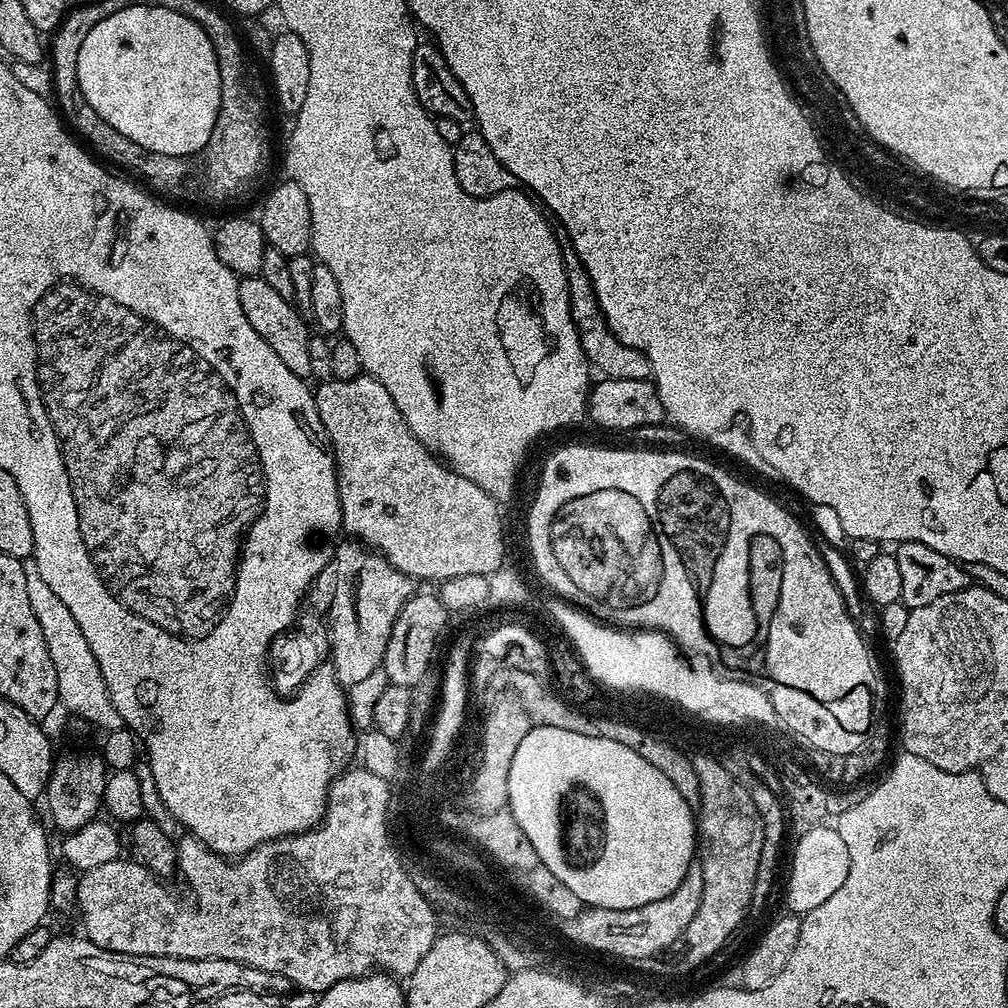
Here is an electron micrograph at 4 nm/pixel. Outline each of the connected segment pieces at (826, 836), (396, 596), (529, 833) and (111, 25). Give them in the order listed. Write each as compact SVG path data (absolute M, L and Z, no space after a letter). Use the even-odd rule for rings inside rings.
M828 824L818 825L797 837L792 856L790 878L786 886L784 900L789 913L803 916L817 906L822 906L830 895L838 890L849 873L849 850L835 827Z
M351 538L345 541L345 544L335 545L334 555L330 561L331 571L336 571L336 585L332 588L332 605L328 608L326 636L330 641L330 663L336 672L338 682L341 686L351 686L382 667L386 642L390 642L390 634L394 630L394 622L402 606L406 606L406 602L414 594L414 580L413 577L402 574L379 552L371 551Z
M550 725L529 727L518 750L514 750L514 758L510 763L508 806L527 845L533 848L541 863L589 908L641 908L650 902L658 902L671 896L680 888L689 868L693 867L694 857L698 852L697 817L694 815L693 805L686 798L682 798L682 794L678 794L678 786L674 786L674 782L670 782L670 778L666 778L662 770L650 766L650 762L646 762L642 754L634 754L630 746L622 746L622 742L614 742L606 737L588 736L586 733L575 733L573 730L562 730Z
M127 6L124 12L109 11L104 21L98 22L96 28L90 30L87 38L83 39L82 48L78 53L77 86L79 95L90 106L96 108L96 113L104 118L114 130L126 134L126 138L140 136L138 146L145 148L148 144L164 144L164 157L188 158L188 144L208 145L208 133L214 130L218 119L218 69L216 66L216 51L208 43L208 35L198 26L196 20L186 20L182 14L162 10L158 6Z

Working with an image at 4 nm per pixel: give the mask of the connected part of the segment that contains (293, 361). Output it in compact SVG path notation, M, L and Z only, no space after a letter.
M245 276L240 280L238 302L242 302L242 314L246 314L250 326L258 330L262 342L266 342L266 346L270 346L270 350L278 354L278 358L293 374L308 380L312 375L309 351L311 335L308 330L310 324L305 317L305 321L300 317L303 316L301 309L293 301L282 298L282 294L273 290L270 282L266 282L261 276Z

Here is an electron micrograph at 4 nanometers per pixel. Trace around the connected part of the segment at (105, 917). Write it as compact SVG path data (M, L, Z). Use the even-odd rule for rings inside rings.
M352 766L340 773L332 781L328 789L328 809L324 811L324 818L315 828L299 832L293 836L283 836L265 844L259 844L254 850L239 858L220 856L214 850L205 846L197 836L181 835L178 840L178 872L188 883L192 891L192 900L179 900L165 881L156 876L149 868L144 867L135 858L117 858L104 862L83 873L76 882L75 907L80 908L80 920L84 923L83 935L94 946L107 952L114 952L118 956L177 956L178 958L222 958L223 960L237 960L246 966L254 966L258 970L266 970L274 974L282 974L290 978L290 982L297 989L319 994L325 992L343 980L356 980L359 976L367 976L379 970L384 974L391 974L397 978L411 976L413 970L426 958L426 950L434 946L438 929L436 929L437 909L424 898L414 884L408 884L403 874L398 874L395 859L389 857L387 849L387 836L385 836L384 811L385 811L385 786L377 779L378 775L367 771L363 766Z

